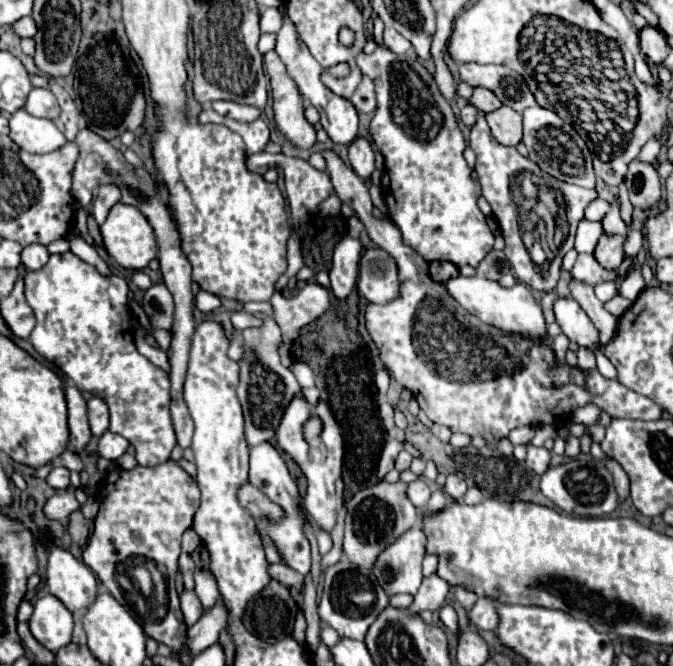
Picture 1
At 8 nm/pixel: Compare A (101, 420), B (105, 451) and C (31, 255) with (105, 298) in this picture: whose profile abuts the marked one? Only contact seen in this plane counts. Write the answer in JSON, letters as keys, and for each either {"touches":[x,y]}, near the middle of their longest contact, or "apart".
{"A":{"touches":[108,408]},"B":{"touches":[122,437]},"C":{"touches":[40,267]}}

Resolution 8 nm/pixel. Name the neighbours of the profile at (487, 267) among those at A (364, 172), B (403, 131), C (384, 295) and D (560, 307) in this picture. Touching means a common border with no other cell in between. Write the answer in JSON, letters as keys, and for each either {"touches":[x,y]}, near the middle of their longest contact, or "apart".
{"A":"apart","B":{"touches":[482,258]},"C":"apart","D":"apart"}

